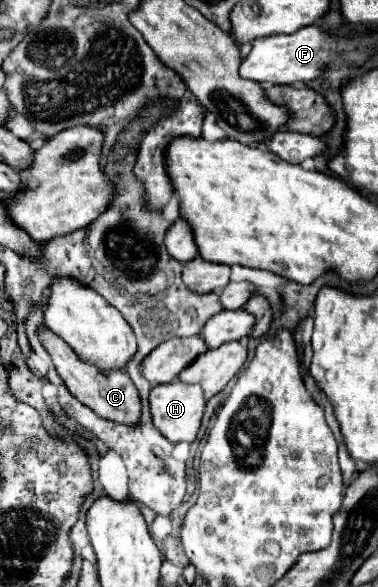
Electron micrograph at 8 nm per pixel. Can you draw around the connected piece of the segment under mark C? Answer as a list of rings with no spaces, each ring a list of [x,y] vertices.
[[[42,328],[40,330],[40,338],[48,350],[48,354],[54,360],[54,366],[60,374],[60,378],[64,380],[66,388],[70,390],[70,394],[74,398],[78,398],[80,402],[84,402],[88,408],[92,408],[98,416],[118,422],[118,424],[128,424],[128,426],[136,426],[140,420],[140,412],[142,412],[142,404],[140,404],[140,396],[136,392],[136,386],[132,384],[130,376],[126,372],[100,372],[98,368],[82,362],[76,352],[64,342],[60,340],[60,336],[56,336],[52,330]]]

